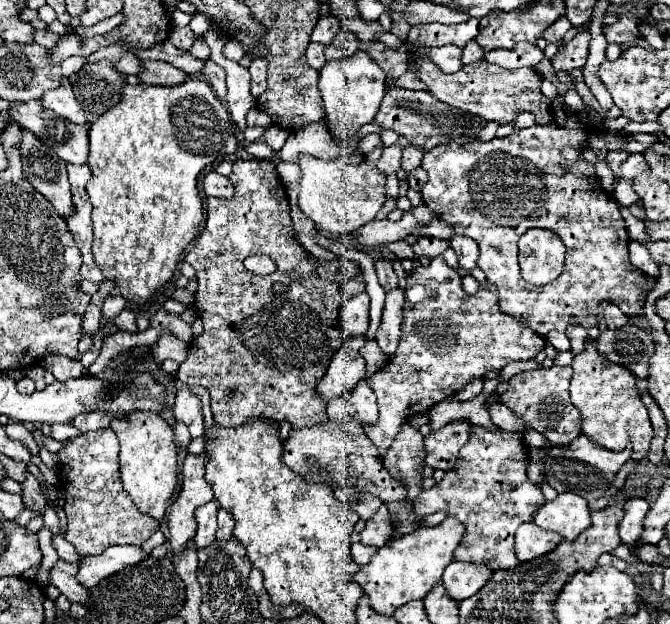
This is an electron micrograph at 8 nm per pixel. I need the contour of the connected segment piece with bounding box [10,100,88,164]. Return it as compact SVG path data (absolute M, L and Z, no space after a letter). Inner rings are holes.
M28 100L28 102L12 102L12 120L16 120L22 128L30 130L36 138L42 140L58 158L70 164L86 164L88 158L88 126L78 126L68 120L58 118L52 110L46 110L42 106L42 100Z

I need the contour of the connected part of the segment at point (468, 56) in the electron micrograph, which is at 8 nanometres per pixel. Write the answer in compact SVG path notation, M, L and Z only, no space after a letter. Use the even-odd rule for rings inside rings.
M470 40L470 42L464 46L464 50L462 50L462 62L464 62L464 64L476 62L476 60L480 60L482 56L484 56L484 52L482 52L482 48L476 44L476 40Z

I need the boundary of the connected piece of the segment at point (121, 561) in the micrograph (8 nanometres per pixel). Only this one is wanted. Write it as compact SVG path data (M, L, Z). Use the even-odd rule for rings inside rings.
M112 546L100 556L80 556L76 578L86 588L96 586L102 578L120 572L126 566L134 566L144 560L146 554L140 546Z

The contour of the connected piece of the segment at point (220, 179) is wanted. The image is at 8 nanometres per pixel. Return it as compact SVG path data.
M208 172L202 180L202 188L206 196L216 196L216 198L232 198L234 188L232 182L226 176L220 176L218 172Z

